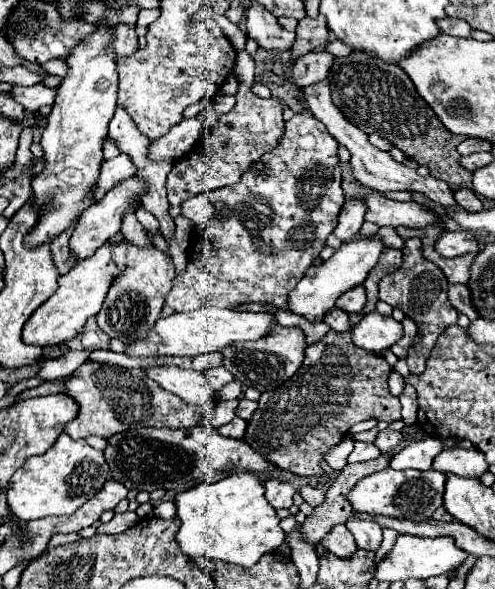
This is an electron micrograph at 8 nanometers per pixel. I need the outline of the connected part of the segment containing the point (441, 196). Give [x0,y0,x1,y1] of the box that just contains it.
[303,82,457,206]

